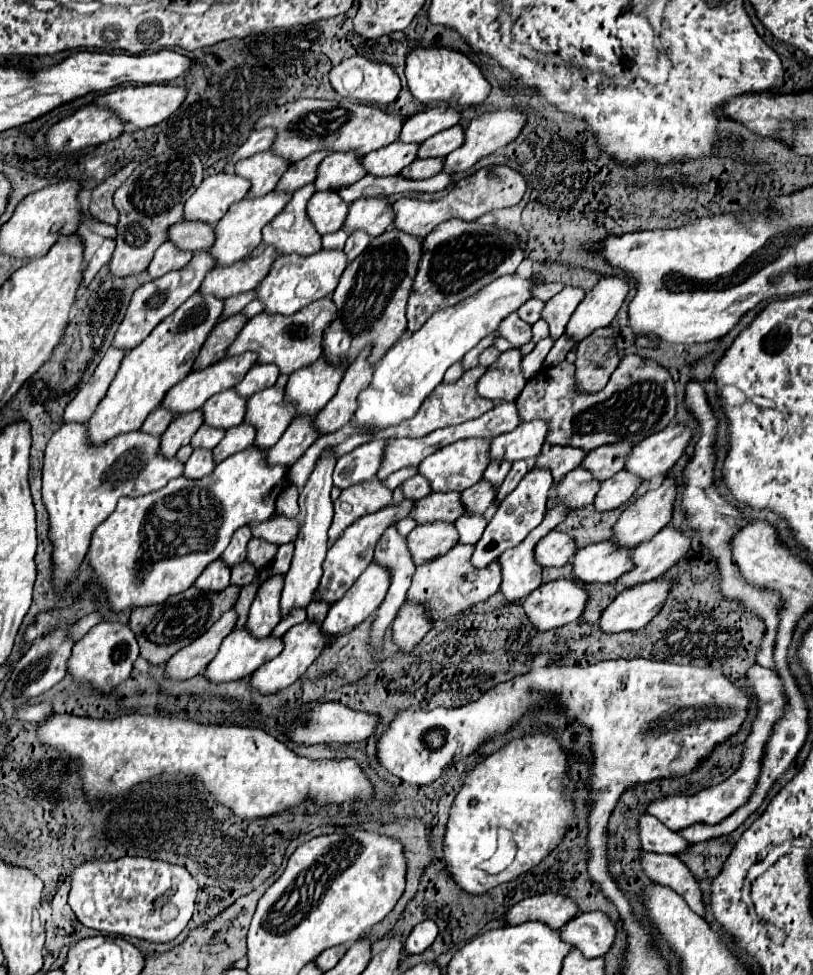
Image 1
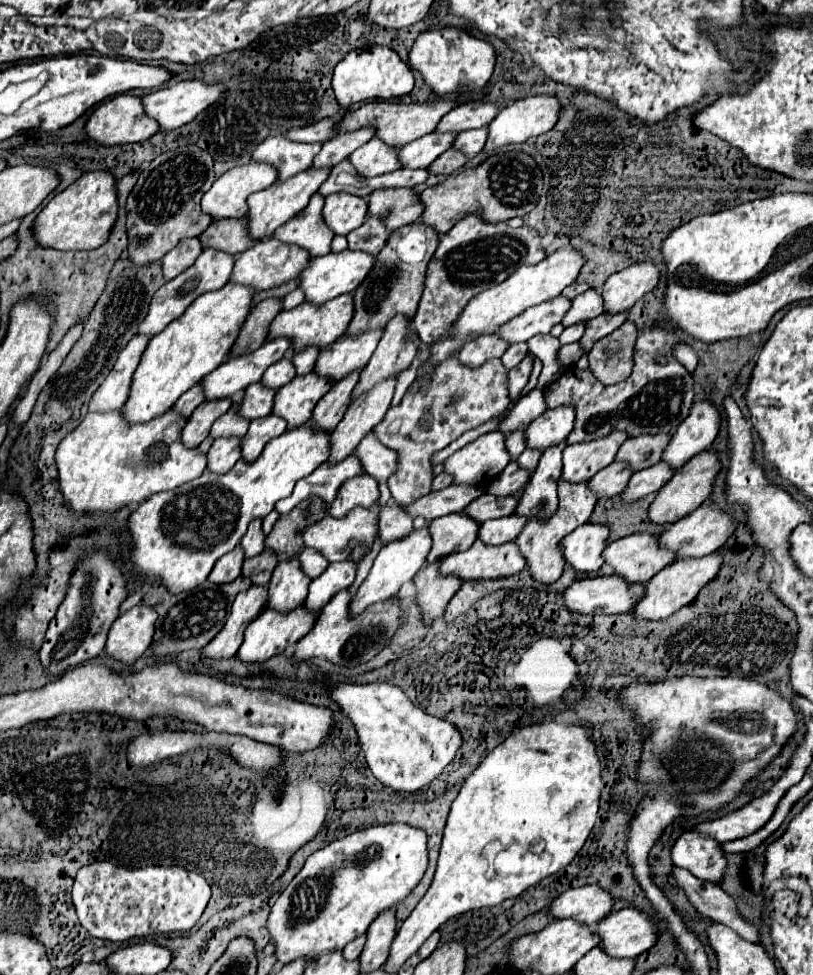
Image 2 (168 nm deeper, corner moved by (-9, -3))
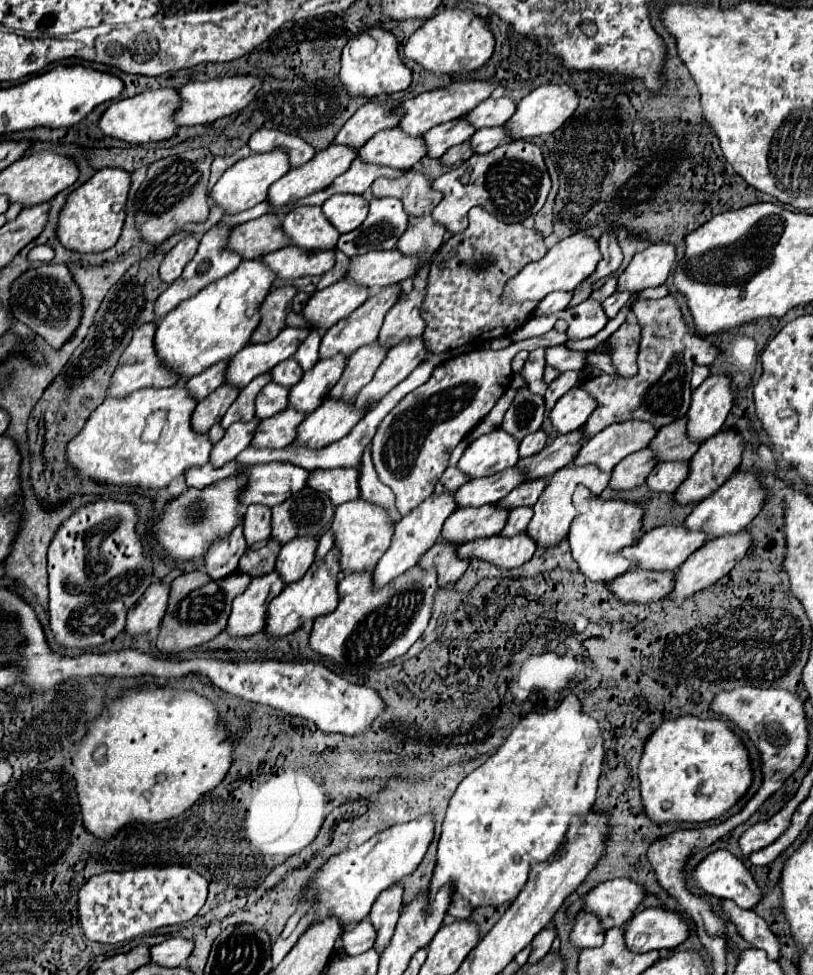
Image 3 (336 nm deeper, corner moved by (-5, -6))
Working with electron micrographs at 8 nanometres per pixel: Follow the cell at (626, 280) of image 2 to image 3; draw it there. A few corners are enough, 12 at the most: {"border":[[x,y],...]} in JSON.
{"border":[[673,245],[637,253],[617,291],[659,287],[675,265]]}

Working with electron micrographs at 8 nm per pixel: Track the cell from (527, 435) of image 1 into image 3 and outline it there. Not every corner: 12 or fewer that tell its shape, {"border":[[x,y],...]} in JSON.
{"border":[[581,389],[565,393],[549,413],[559,435],[583,427],[595,399]]}

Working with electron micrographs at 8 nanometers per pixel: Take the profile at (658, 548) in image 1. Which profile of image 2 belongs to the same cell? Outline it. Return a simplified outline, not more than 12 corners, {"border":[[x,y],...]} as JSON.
{"border":[[705,502],[661,534],[677,556],[719,550],[737,520]]}

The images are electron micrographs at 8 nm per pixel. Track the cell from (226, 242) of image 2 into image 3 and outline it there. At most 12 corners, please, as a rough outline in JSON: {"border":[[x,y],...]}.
{"border":[[267,213],[229,231],[243,259],[289,245],[277,215]]}

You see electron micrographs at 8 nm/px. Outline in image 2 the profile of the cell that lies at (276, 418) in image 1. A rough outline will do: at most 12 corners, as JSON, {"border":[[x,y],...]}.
{"border":[[317,372],[277,390],[273,414],[303,426],[333,380]]}

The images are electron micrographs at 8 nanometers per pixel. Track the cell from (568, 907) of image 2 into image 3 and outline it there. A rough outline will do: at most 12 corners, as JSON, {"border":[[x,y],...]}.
{"border":[[611,879],[583,895],[583,913],[605,929],[633,917],[635,881]]}

